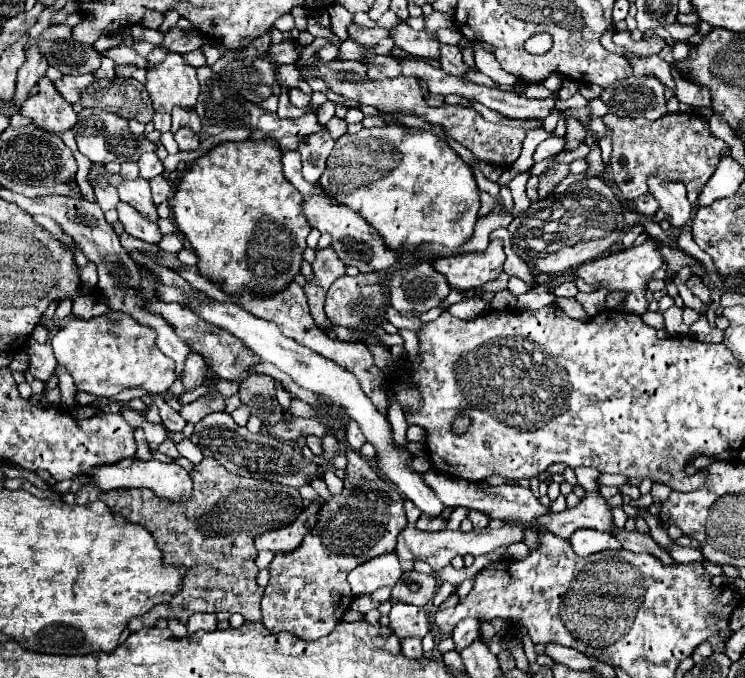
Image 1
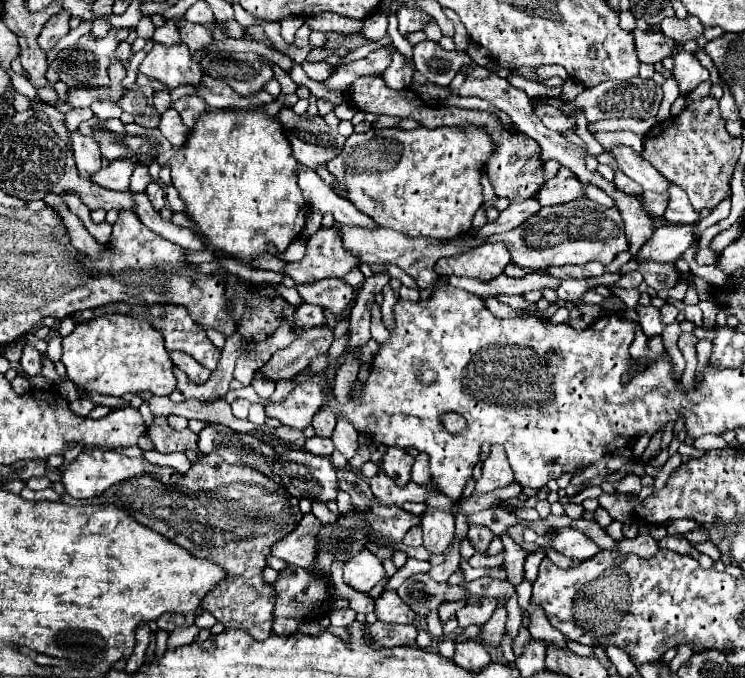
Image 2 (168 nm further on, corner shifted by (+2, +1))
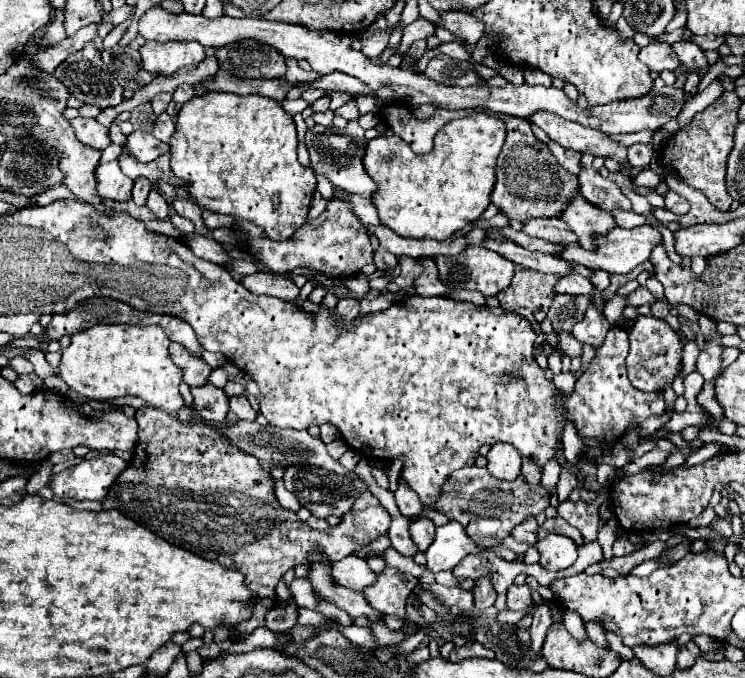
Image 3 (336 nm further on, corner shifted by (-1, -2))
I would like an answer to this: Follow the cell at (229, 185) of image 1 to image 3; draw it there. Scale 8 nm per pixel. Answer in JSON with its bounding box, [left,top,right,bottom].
[169,92,317,242]

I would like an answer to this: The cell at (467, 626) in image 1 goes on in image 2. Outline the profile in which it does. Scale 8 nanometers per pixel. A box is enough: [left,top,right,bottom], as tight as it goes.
[456,597,496,629]

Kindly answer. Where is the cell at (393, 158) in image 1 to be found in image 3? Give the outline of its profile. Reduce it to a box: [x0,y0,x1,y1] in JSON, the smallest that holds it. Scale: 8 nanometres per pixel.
[363,112,505,240]

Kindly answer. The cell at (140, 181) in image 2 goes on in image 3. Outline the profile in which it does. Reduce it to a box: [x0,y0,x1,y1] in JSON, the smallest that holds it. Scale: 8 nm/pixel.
[131,178,153,206]

